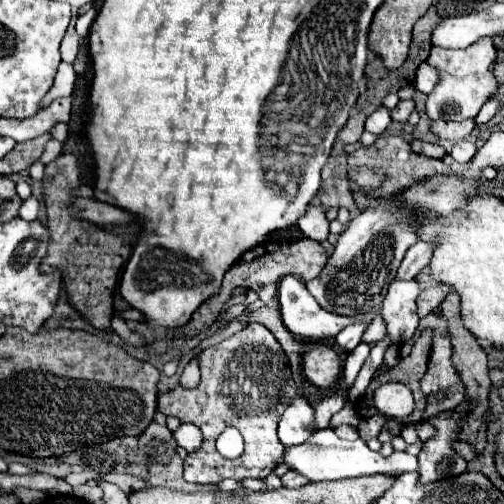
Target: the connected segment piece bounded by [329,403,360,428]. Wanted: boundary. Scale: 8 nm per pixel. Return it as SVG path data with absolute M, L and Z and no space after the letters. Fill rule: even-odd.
M352 403L346 404L338 413L334 414L331 418L329 428L338 427L340 425L358 425L360 423L360 417L356 415L356 408ZM338 419L338 423L336 423Z

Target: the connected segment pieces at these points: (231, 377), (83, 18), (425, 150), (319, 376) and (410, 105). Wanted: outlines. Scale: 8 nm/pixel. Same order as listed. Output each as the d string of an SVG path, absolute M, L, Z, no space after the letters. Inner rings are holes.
M248 323L242 331L198 355L202 381L196 389L176 387L158 397L158 411L174 415L182 423L192 423L204 433L200 451L184 461L184 479L188 483L220 483L224 479L266 479L280 463L284 445L278 439L278 419L286 403L298 393L292 379L288 357L276 337L260 323ZM226 427L240 429L244 453L238 459L223 458L216 451L216 439Z
M92 7L92 9L88 9L84 15L80 15L80 17L76 19L76 33L78 33L80 37L86 37L94 19L96 19L96 9Z
M418 139L412 141L412 151L414 153L420 153L420 155L426 155L426 157L432 157L432 159L442 159L446 155L446 149L444 147L434 145L434 143L422 143Z
M314 347L304 355L304 373L318 387L332 387L340 375L340 359L330 347Z
M398 101L398 105L390 111L390 117L392 117L392 121L406 123L412 111L414 111L414 101Z

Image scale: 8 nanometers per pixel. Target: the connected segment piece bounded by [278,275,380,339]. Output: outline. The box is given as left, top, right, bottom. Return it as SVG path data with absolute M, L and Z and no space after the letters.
M288 275L282 279L280 283L280 289L278 289L278 301L280 301L280 313L282 313L282 319L284 319L284 325L298 337L304 337L304 339L324 339L324 337L336 337L344 327L352 325L352 323L372 323L374 317L380 315L380 309L374 309L370 313L362 313L362 315L350 315L350 317L342 317L342 315L334 315L326 309L322 309L318 305L318 301L308 293L306 285Z

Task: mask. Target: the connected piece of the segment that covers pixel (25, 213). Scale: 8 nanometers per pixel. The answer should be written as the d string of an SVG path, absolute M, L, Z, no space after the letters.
M28 197L28 199L22 203L18 215L20 215L22 219L26 219L26 221L34 221L36 215L38 215L38 201L36 201L34 197Z

